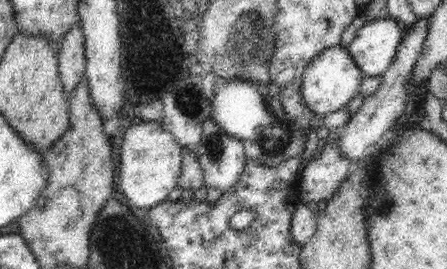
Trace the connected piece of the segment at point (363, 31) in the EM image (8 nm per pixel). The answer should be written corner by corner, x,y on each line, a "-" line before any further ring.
391,16
365,22
346,46
363,77
381,77
388,70
405,30
401,22

